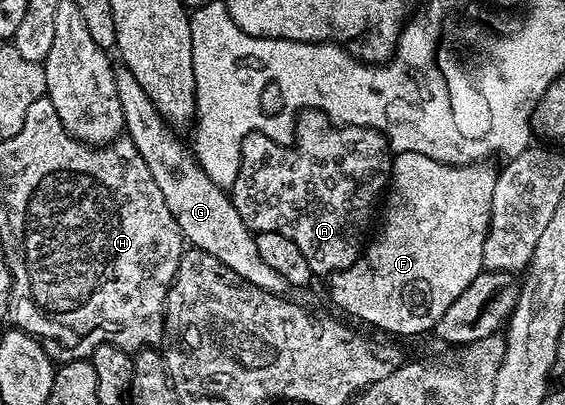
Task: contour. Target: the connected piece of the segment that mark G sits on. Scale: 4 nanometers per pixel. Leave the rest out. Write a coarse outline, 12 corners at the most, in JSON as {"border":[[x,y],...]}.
{"border":[[115,69],[125,136],[141,151],[188,246],[278,297],[281,279],[176,130]]}

